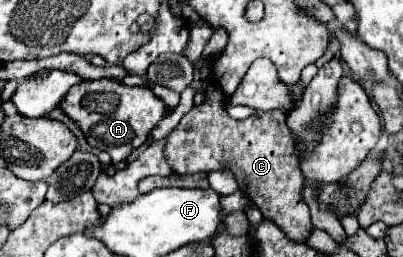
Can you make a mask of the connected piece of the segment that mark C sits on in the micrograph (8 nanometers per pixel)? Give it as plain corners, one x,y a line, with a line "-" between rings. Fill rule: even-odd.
210,83
206,87
204,103
194,105
164,139
168,165
178,175
230,169
236,175
238,187
258,205
266,219
274,221
292,241
306,241
312,221
310,209
306,209
306,203
302,201
302,185
306,179
300,169
300,151
286,125
290,109
258,111
244,121
236,121
224,111
222,99
222,89
216,83

